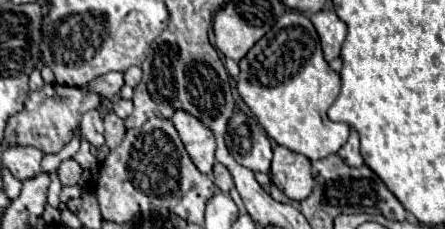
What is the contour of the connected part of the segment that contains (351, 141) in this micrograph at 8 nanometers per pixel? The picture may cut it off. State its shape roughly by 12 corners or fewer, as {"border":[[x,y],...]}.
{"border":[[352,129],[338,155],[352,167],[364,165],[358,133]]}

